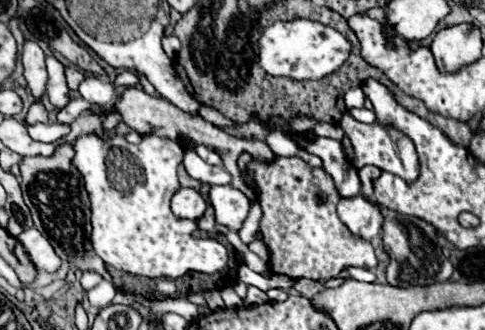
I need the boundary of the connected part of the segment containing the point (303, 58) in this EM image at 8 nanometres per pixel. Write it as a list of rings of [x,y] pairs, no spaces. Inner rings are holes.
[[[294,19],[290,23],[294,25],[282,25],[282,21],[276,21],[274,25],[268,25],[262,31],[262,37],[258,41],[260,49],[260,67],[274,77],[288,77],[294,81],[304,81],[304,79],[322,79],[336,71],[350,55],[350,43],[330,27],[324,27],[316,21],[306,21],[306,19]]]

